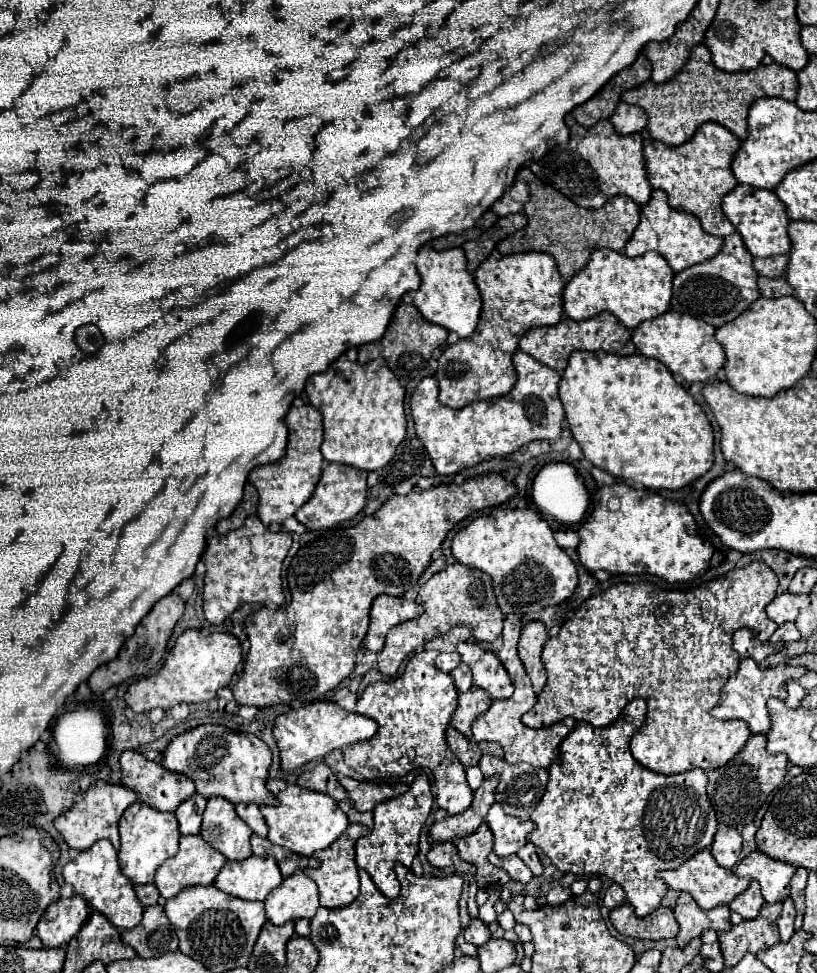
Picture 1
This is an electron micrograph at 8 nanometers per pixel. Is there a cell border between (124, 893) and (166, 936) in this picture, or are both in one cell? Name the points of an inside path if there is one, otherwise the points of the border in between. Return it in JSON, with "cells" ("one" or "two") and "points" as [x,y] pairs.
{"cells":"two","points":[[120,931],[126,929],[133,929],[134,927],[136,927],[136,925],[140,924],[140,921],[142,921],[143,917],[143,907]]}

